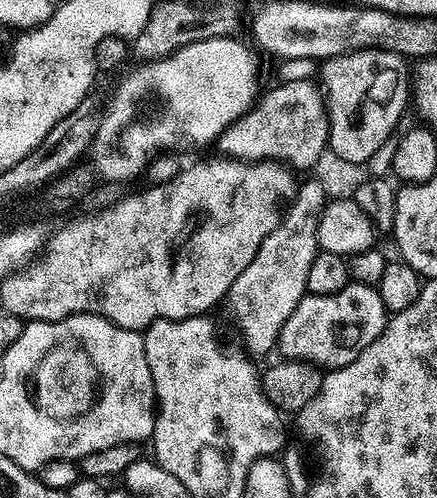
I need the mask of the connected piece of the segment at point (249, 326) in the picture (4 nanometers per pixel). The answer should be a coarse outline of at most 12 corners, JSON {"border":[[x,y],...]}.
{"border":[[317,180],[233,283],[242,344],[260,359],[308,296],[320,252]]}

